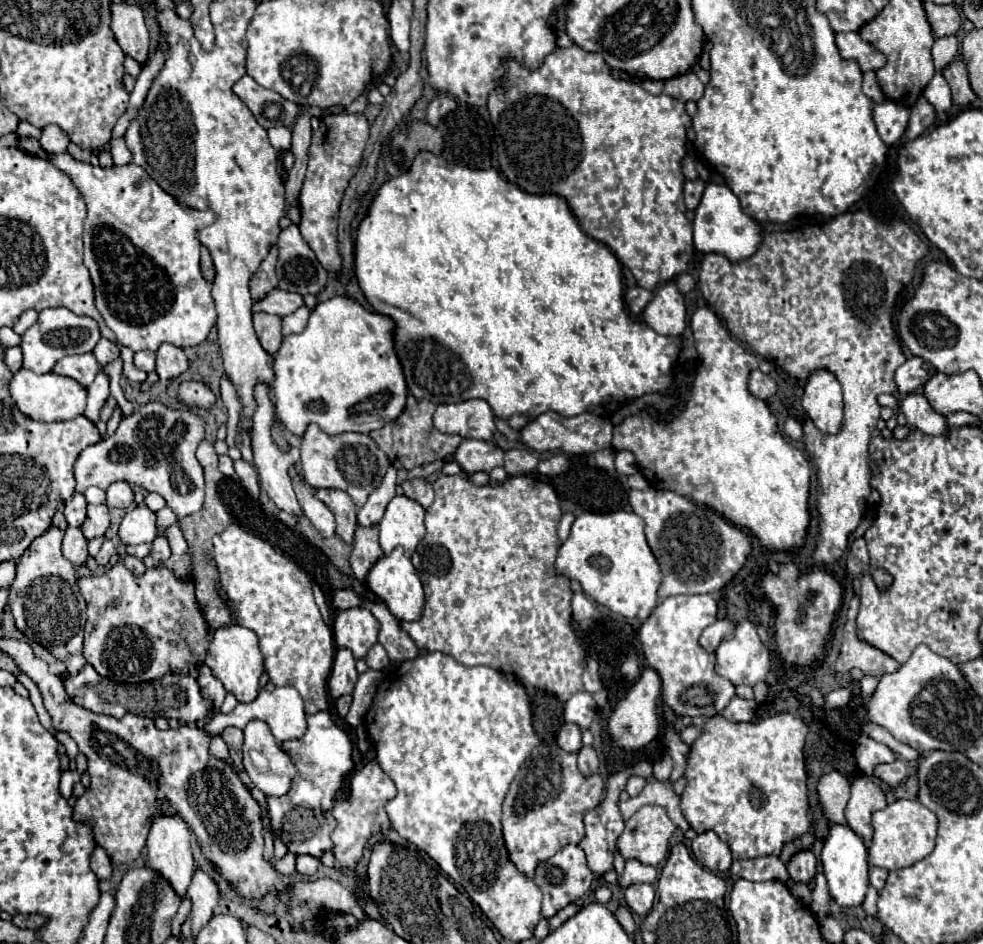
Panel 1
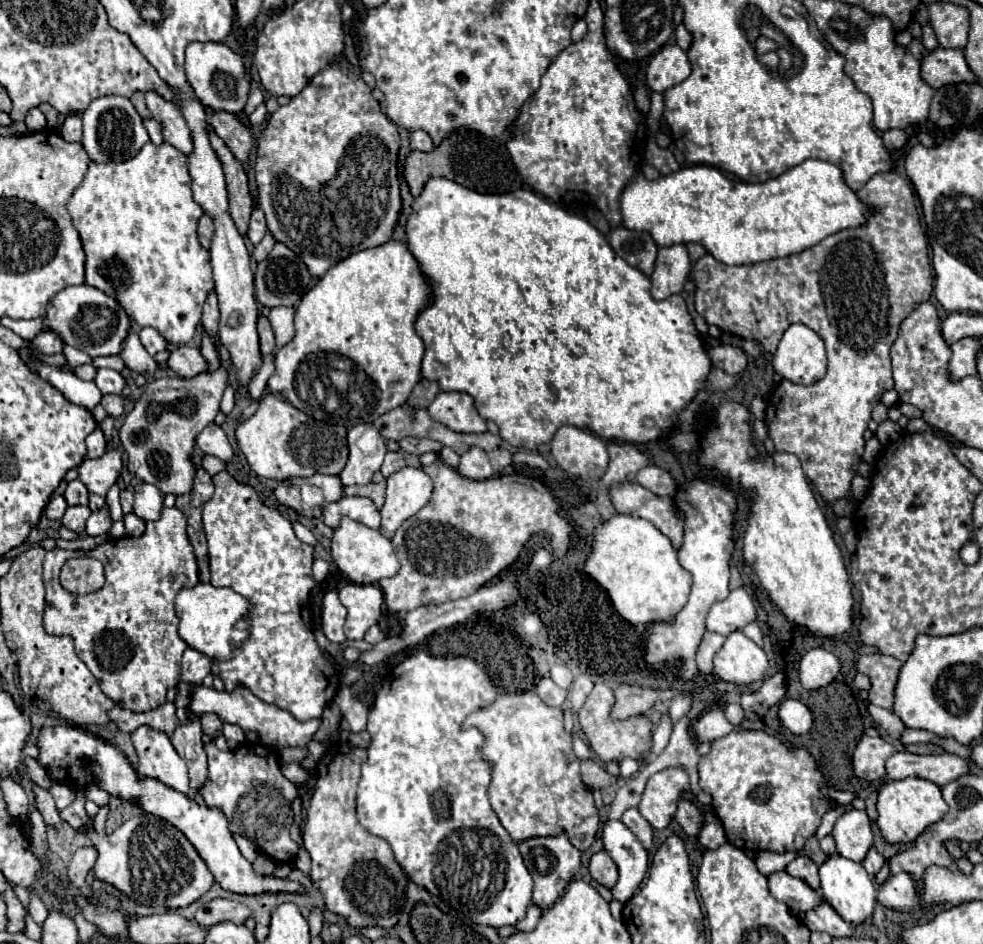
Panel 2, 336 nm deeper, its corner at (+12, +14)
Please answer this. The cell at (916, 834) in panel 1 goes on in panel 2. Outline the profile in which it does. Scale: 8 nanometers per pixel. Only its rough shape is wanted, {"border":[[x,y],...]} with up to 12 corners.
{"border":[[920,778],[880,788],[888,844],[910,844],[946,814],[940,786]]}

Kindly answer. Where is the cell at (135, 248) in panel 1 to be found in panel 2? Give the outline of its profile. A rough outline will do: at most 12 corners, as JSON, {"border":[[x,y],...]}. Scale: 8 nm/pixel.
{"border":[[188,158],[90,160],[86,284],[170,344],[214,288]]}

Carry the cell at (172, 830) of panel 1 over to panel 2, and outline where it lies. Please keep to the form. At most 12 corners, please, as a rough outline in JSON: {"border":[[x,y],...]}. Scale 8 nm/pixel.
{"border":[[150,726],[132,734],[138,774],[182,794],[188,770],[168,736]]}

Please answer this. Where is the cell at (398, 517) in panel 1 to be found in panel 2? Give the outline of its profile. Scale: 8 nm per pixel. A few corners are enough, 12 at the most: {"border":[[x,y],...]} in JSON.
{"border":[[420,468],[388,478],[380,530],[392,536],[426,506],[432,480]]}

